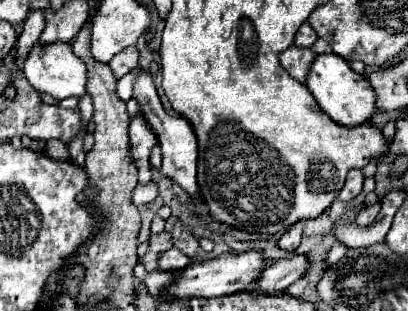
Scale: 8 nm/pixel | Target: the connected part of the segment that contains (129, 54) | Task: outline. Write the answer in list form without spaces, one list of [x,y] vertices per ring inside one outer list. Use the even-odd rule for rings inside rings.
[[[128,46],[126,50],[118,52],[112,60],[110,60],[110,66],[112,66],[112,72],[120,78],[124,76],[126,72],[130,72],[132,68],[138,66],[138,48],[136,46]]]

